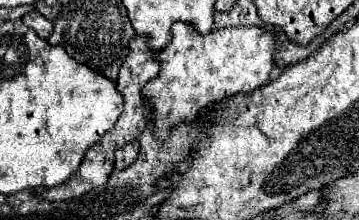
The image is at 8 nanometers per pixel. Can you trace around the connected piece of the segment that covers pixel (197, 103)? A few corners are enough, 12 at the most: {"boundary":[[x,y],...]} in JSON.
{"boundary":[[176,21],[144,85],[156,137],[276,71],[256,25]]}

